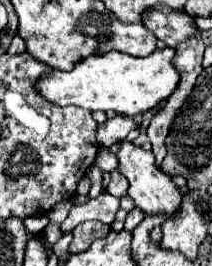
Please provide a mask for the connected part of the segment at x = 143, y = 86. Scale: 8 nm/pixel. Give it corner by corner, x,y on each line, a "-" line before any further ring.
169,47
155,49
147,57
129,57
127,53
121,51
109,51
103,55
81,59
79,63
75,63
71,71
51,69
49,73
37,79
35,87
43,99
59,107
77,105
91,111
113,109
119,115
133,117
149,111
175,91
179,83
179,71
173,65
173,55
175,51

